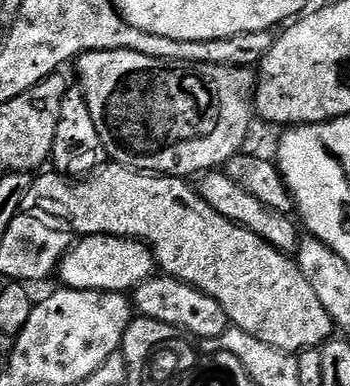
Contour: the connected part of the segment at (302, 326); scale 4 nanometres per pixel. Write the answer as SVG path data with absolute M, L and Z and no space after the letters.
M115 163L105 164L87 179L75 183L73 178L63 177L61 173L47 172L33 176L32 186L22 199L23 212L41 219L65 221L60 223L76 235L93 237L109 233L115 237L133 237L135 241L143 241L152 250L161 274L218 299L218 303L222 303L222 311L226 311L229 322L235 328L246 331L246 335L254 335L254 339L262 339L262 343L270 343L270 347L296 355L306 349L320 349L333 336L330 315L326 315L326 307L322 307L310 283L306 283L295 260L289 254L270 247L266 239L258 239L254 231L218 215L218 211L214 211L214 207L210 207L210 203L206 203L206 199L202 199L193 186L192 189L188 186L191 184L185 178L145 173Z

